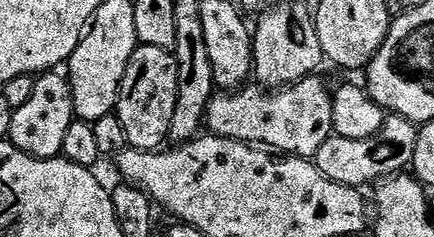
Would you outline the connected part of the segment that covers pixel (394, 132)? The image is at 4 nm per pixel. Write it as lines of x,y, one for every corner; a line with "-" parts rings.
391,115
384,120
381,131
369,139
345,139
334,135
325,139
313,160
321,175
342,185
364,187
370,181
379,183
388,177
402,174
411,164
413,151
417,151
418,138
416,122

